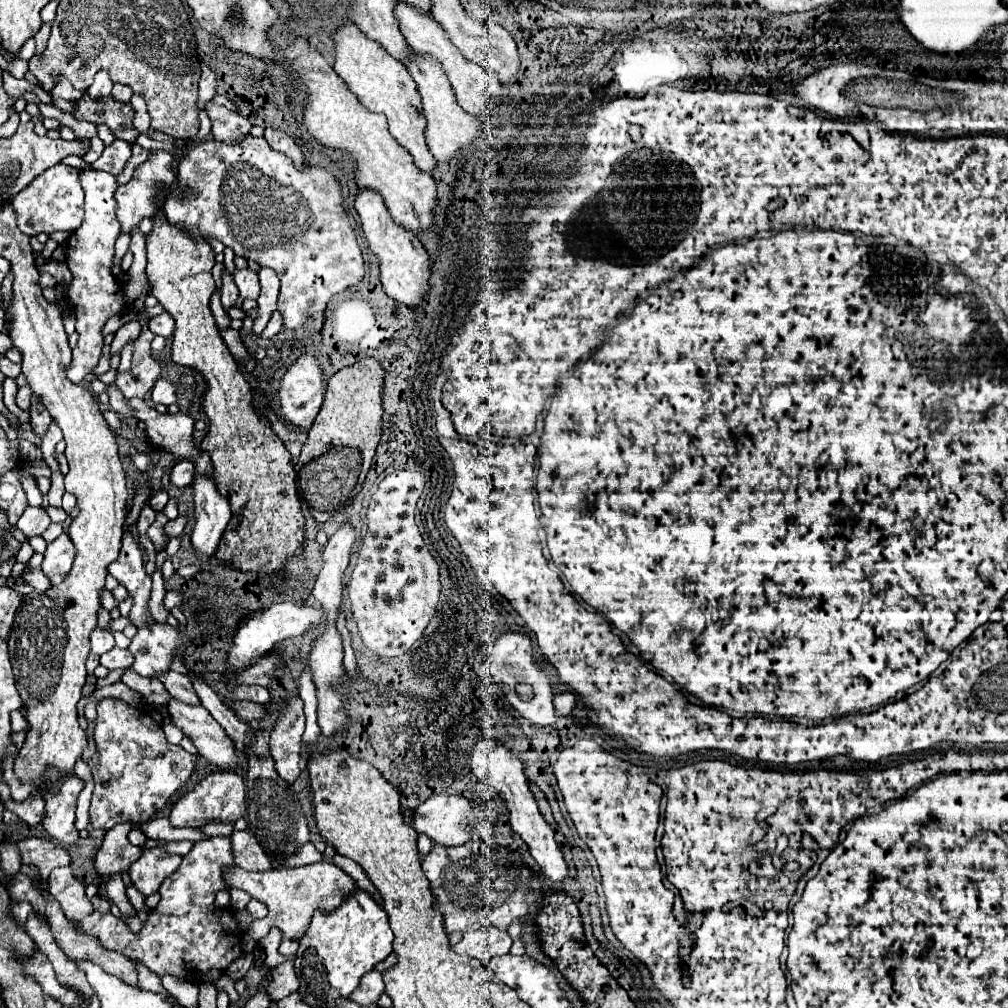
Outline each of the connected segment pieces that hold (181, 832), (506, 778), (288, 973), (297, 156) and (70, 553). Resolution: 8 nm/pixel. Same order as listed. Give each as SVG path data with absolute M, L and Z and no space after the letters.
M157 817L157 819L149 821L149 823L143 823L139 829L141 829L149 839L167 839L167 841L173 841L173 839L191 839L193 843L197 843L197 841L201 841L201 839L207 839L201 831L191 833L191 829L173 827L167 817Z
M483 737L481 741L477 741L477 745L473 745L473 751L471 751L471 759L469 759L469 765L471 765L471 771L477 775L477 779L481 781L483 789L489 789L489 791L497 791L503 795L503 799L507 801L507 807L509 807L509 823L513 827L515 833L519 833L523 837L523 841L529 845L529 853L533 855L533 859L539 863L541 867L541 873L551 879L553 883L561 883L567 875L569 875L569 869L567 869L567 863L563 859L563 853L561 853L561 847L555 843L555 833L553 829L549 827L549 823L543 819L543 815L539 813L537 809L537 801L533 797L533 793L529 791L529 781L523 773L523 765L521 761L509 753L509 749L501 743L497 743L495 739L491 737Z
M285 961L275 969L273 981L267 987L267 991L269 991L273 1001L279 1001L279 999L295 993L297 987L299 987L299 981L295 975L295 965L293 965L293 961Z
M269 127L269 129L265 129L265 139L273 149L277 149L279 153L285 153L289 159L293 159L293 163L297 163L297 167L301 167L305 163L305 157L301 153L299 145L287 133Z
M61 533L53 543L47 545L45 559L43 559L43 573L45 577L53 583L59 585L65 577L67 571L71 569L76 555L76 549L69 539L67 533Z

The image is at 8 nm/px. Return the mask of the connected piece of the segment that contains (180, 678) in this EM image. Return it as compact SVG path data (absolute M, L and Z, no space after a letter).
M171 669L169 673L157 675L157 677L163 681L167 691L171 693L171 697L175 697L175 699L179 699L183 703L189 703L189 705L201 705L201 699L197 697L193 685L189 683L189 679L185 675Z

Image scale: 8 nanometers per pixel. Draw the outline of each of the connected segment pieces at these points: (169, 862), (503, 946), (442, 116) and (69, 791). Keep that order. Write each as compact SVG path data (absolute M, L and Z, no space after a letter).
M145 849L137 863L129 869L129 877L143 895L153 895L157 893L157 887L161 887L161 883L177 871L181 861L181 855L171 855L163 849Z
M489 925L477 931L467 931L463 939L455 945L455 951L461 955L471 955L485 965L493 955L507 953L511 949L511 943L513 941L507 931Z
M413 55L409 73L411 73L413 81L417 83L417 91L421 93L421 99L423 99L423 113L427 117L427 129L425 129L427 145L439 163L449 163L451 159L461 155L465 149L469 149L479 139L479 135L483 131L483 121L467 115L457 105L457 99L447 81L447 75L441 71L441 67L437 67L437 63L433 63L433 59Z
M73 773L65 777L63 787L57 795L49 795L43 791L47 811L43 827L51 837L55 837L63 845L71 845L79 839L79 831L75 829L75 801L83 785L85 783Z

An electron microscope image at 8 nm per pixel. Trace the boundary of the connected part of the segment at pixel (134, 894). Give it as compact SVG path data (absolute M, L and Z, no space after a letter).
M127 887L127 895L129 895L129 899L131 899L131 903L133 903L135 909L141 909L141 911L145 911L145 913L151 913L151 911L153 911L151 907L145 905L145 897L143 897L135 887Z

